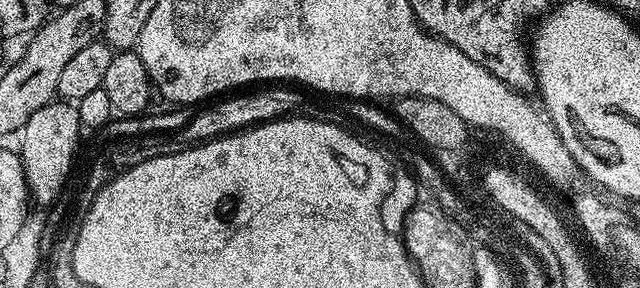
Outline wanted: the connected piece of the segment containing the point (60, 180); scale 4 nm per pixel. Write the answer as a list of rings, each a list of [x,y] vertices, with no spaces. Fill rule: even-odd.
[[[53,99],[46,107],[38,107],[26,119],[18,134],[20,162],[24,165],[24,178],[31,200],[43,207],[51,207],[61,196],[64,184],[72,173],[72,160],[76,157],[76,144],[80,141],[82,124],[75,104],[63,99]]]

